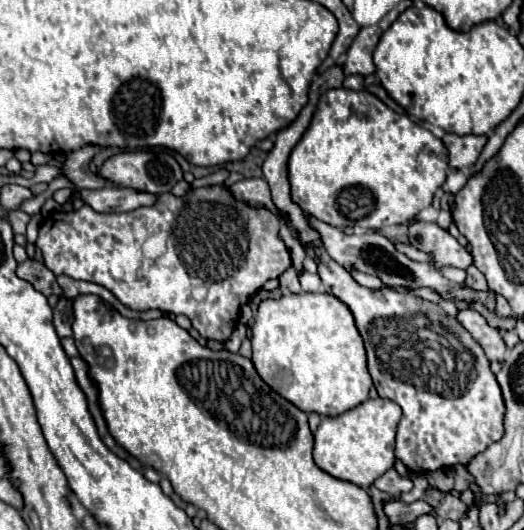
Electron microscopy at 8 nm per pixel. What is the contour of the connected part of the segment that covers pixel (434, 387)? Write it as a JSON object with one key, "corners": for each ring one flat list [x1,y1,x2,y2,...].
{"corners":[[307,252,307,256,317,258,323,290,339,298,351,310,365,342,367,368,379,396,397,402,403,410,397,430,395,458,401,460,407,470,425,474,431,470,451,468,455,464,467,466,475,456,505,436,505,400,495,374,489,368,489,358,481,344,477,344,477,340,453,316,449,316,439,304,427,302,413,292,399,294,387,286,369,290,357,284,355,278,337,262,327,258,325,252]]}

